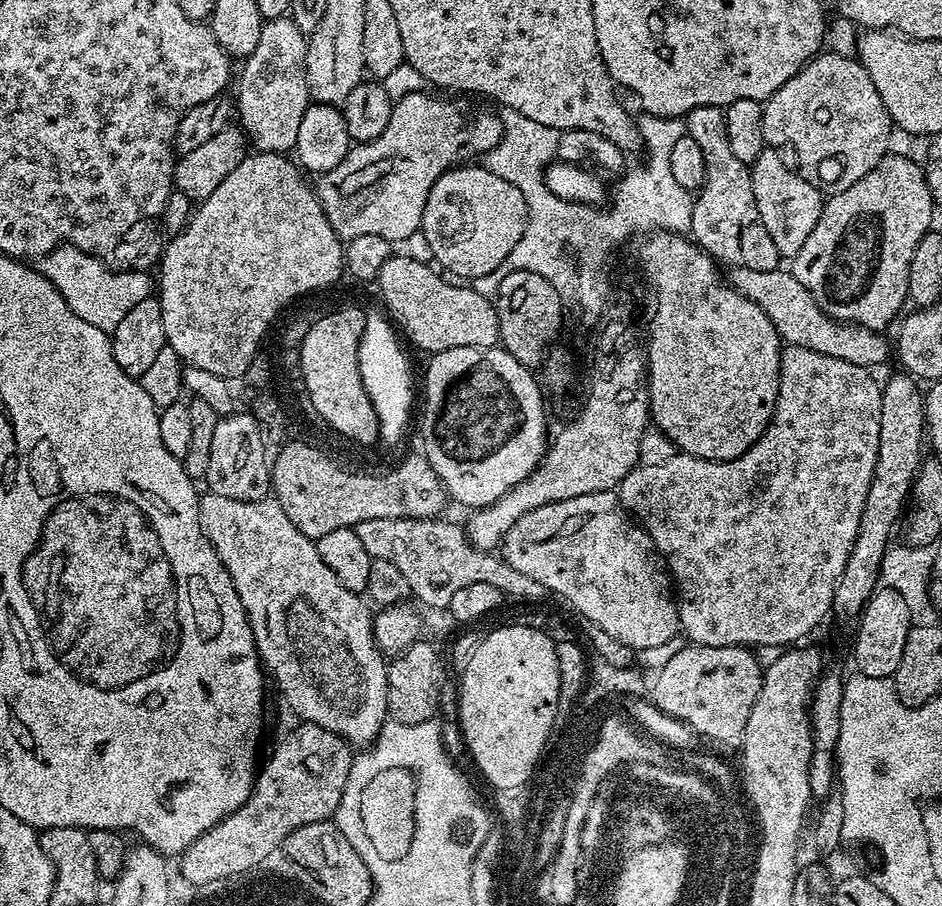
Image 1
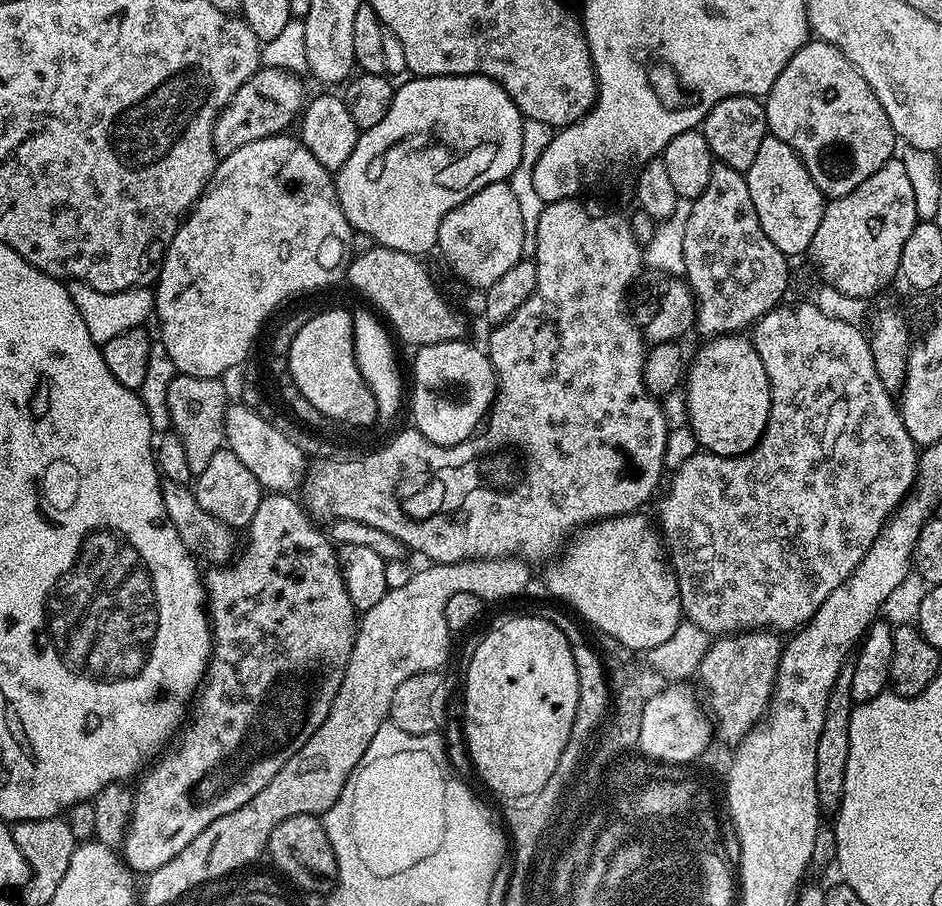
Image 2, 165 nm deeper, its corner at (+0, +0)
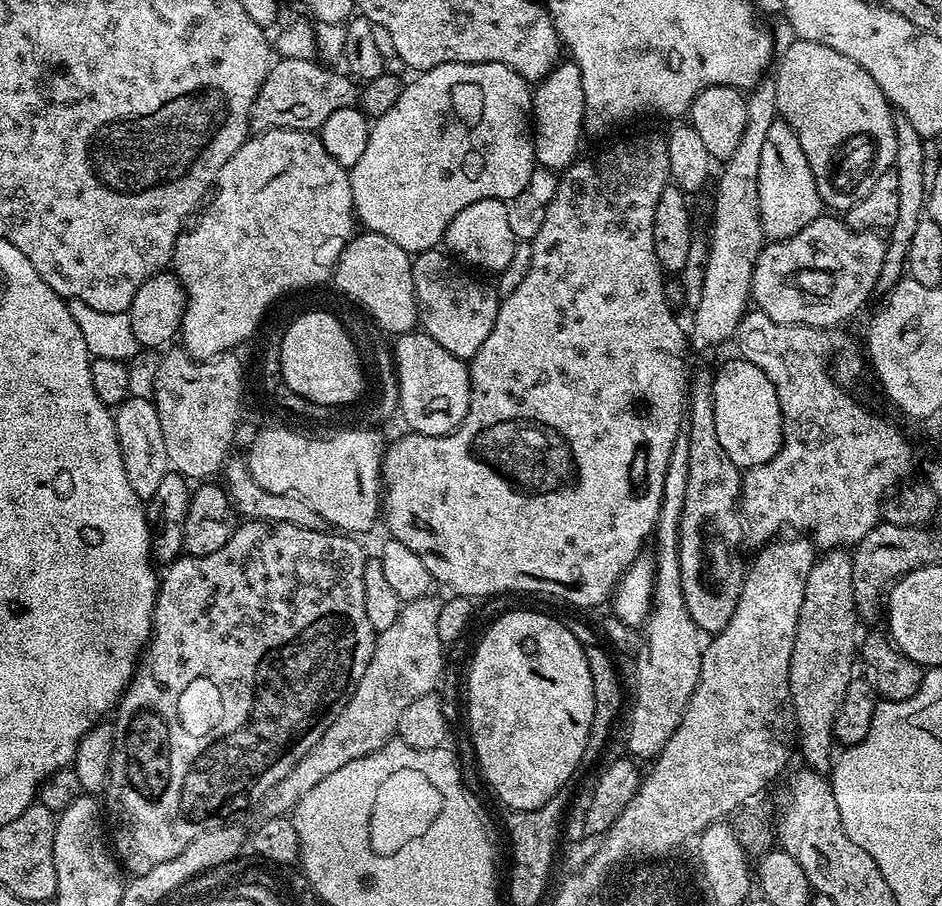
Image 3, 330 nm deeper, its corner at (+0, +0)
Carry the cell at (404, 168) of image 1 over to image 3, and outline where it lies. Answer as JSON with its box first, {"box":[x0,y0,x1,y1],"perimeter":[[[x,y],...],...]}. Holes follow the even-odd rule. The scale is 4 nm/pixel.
{"box":[348,62,538,254],"perimeter":[[[498,62],[489,64],[443,64],[434,66],[430,70],[421,72],[411,77],[413,80],[401,87],[398,94],[398,102],[386,110],[386,114],[375,117],[370,124],[370,138],[366,142],[366,150],[362,153],[362,158],[354,162],[350,170],[348,181],[352,191],[352,210],[357,221],[360,220],[365,229],[369,232],[382,234],[382,238],[390,238],[394,246],[402,246],[409,254],[425,252],[437,247],[445,239],[447,227],[455,215],[464,207],[480,199],[498,199],[505,202],[512,202],[515,196],[524,196],[528,191],[530,174],[538,166],[536,155],[534,154],[534,142],[532,133],[534,125],[532,123],[532,94],[533,89],[529,81],[522,79],[510,66],[502,66]]]}

